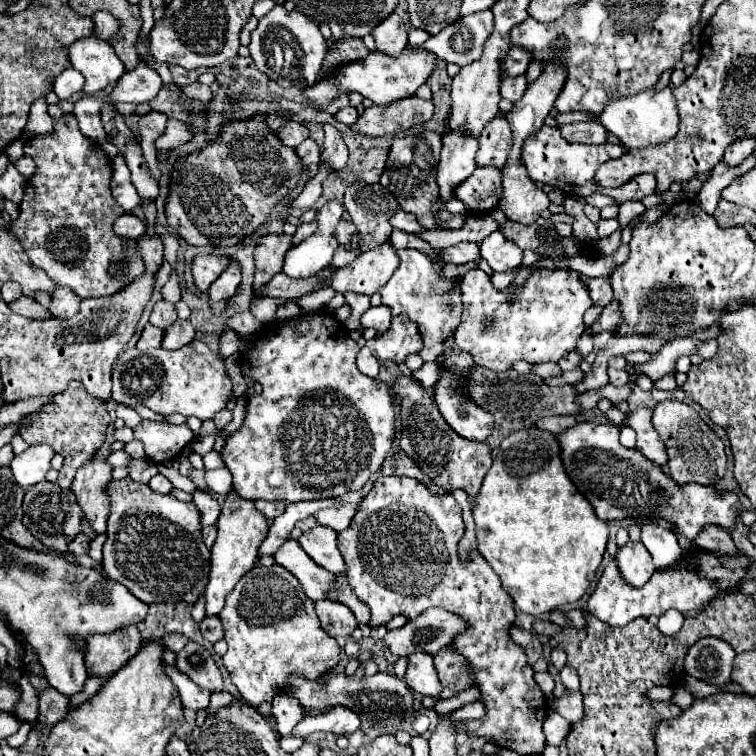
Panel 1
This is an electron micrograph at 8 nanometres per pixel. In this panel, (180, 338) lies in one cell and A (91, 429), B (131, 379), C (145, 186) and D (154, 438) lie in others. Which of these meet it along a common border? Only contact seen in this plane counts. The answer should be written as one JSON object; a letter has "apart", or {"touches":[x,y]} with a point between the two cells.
{"A":"apart","B":{"touches":[177,348]},"C":"apart","D":"apart"}

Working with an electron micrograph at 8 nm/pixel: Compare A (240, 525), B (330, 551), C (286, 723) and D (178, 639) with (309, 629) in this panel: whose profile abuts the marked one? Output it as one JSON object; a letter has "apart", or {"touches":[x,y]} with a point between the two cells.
{"A":{"touches":[234,587]},"B":"apart","C":{"touches":[276,694]},"D":"apart"}

